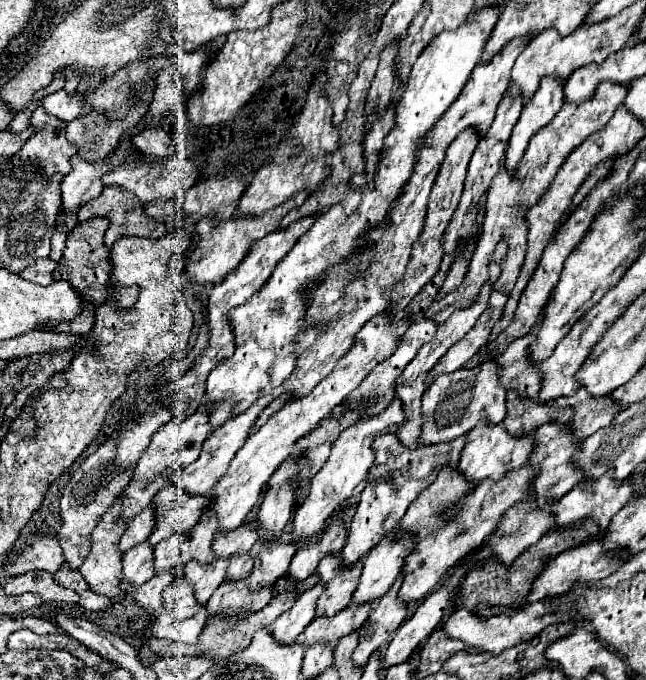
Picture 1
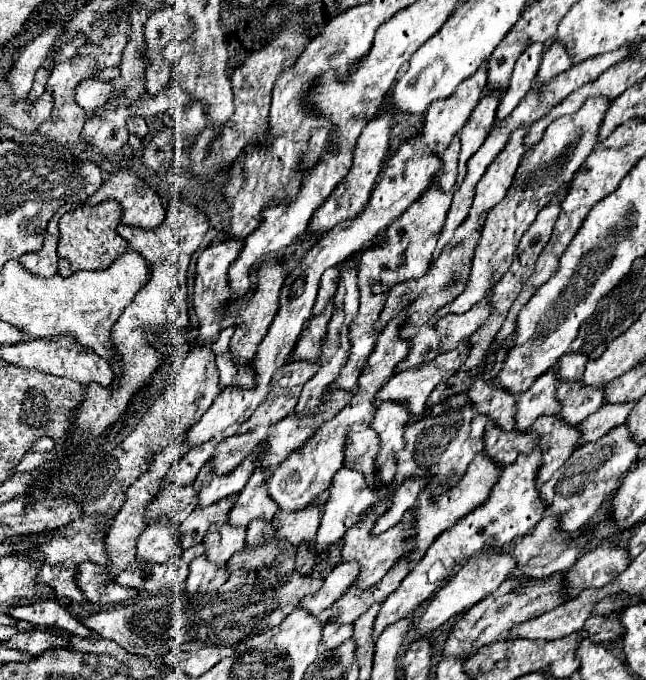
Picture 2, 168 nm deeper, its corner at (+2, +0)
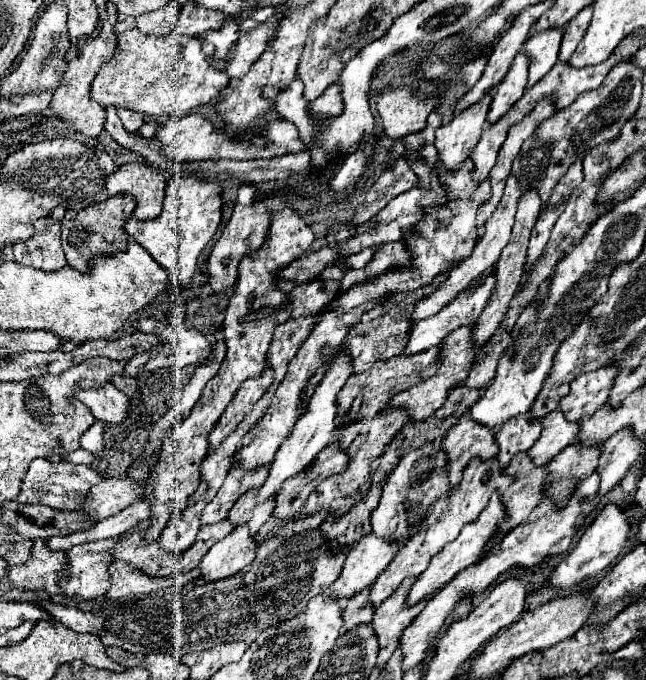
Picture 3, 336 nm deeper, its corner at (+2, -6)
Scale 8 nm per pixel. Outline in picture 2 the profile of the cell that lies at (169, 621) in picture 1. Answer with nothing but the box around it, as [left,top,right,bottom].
[185,556,227,596]

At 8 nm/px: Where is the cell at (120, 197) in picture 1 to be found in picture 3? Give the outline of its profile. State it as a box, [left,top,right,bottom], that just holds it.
[107,164,165,220]

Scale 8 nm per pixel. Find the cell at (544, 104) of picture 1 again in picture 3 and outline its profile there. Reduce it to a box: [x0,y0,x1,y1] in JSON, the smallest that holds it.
[559,6,593,62]

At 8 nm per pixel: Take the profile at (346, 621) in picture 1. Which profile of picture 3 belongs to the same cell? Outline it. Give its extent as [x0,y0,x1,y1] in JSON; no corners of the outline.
[371,458,513,606]

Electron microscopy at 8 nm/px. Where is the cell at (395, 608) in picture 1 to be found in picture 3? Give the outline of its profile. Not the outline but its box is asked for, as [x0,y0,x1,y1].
[407,492,505,604]

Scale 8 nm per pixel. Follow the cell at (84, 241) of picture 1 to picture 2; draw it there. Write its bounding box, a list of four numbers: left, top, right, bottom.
[59,200,127,276]

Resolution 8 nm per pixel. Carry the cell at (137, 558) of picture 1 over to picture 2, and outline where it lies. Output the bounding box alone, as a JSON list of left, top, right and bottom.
[137,518,183,564]

